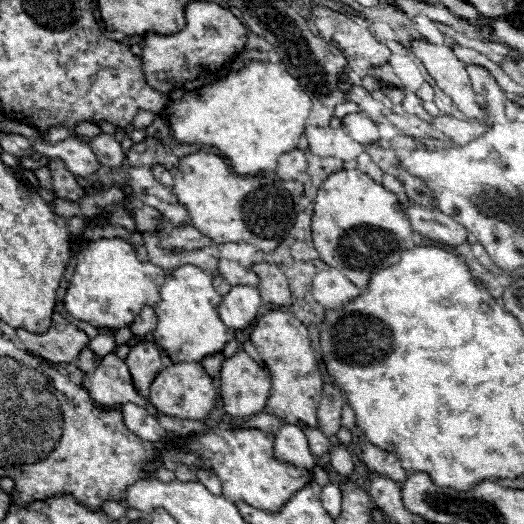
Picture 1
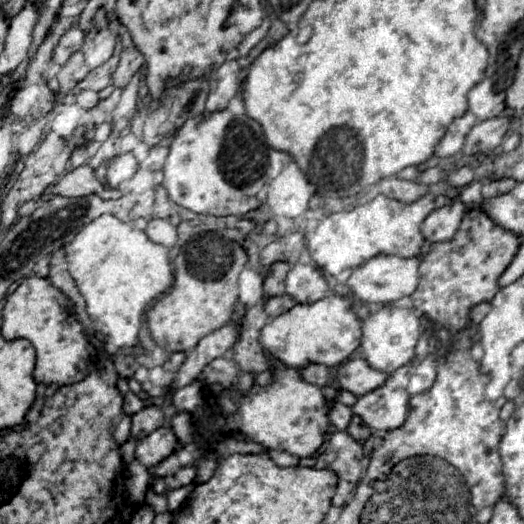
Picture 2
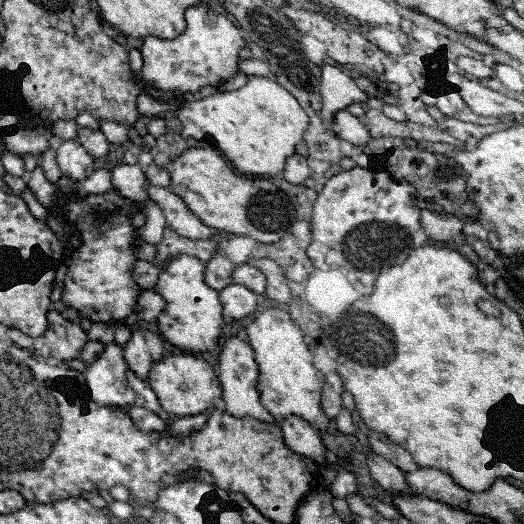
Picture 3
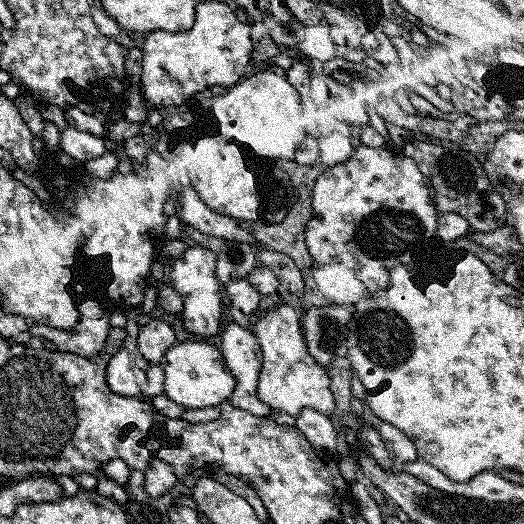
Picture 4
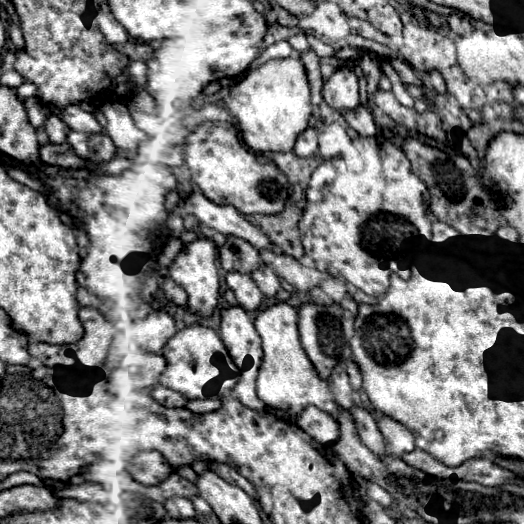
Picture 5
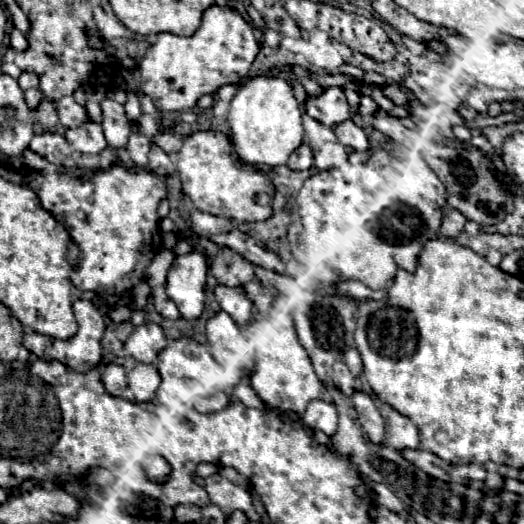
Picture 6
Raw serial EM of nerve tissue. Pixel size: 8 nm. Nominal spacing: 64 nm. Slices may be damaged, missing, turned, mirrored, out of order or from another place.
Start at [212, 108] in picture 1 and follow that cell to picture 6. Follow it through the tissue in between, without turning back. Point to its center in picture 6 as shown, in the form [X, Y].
[266, 125]

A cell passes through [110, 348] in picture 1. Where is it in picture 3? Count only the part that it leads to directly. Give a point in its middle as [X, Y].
[103, 332]

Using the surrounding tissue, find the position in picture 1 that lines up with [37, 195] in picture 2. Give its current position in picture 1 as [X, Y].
[333, 38]

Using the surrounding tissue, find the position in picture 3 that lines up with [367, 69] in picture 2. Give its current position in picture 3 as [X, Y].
[452, 371]

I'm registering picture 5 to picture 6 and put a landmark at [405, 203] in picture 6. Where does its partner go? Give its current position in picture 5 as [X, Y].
[399, 215]

